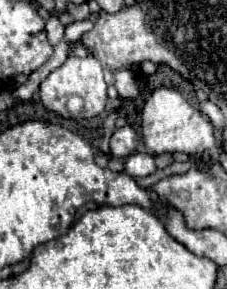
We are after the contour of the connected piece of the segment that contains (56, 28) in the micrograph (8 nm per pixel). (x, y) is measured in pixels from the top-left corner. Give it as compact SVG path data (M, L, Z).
M50 16L50 20L46 22L46 32L48 32L48 42L52 42L52 46L56 46L62 40L64 26L58 20L58 16Z

